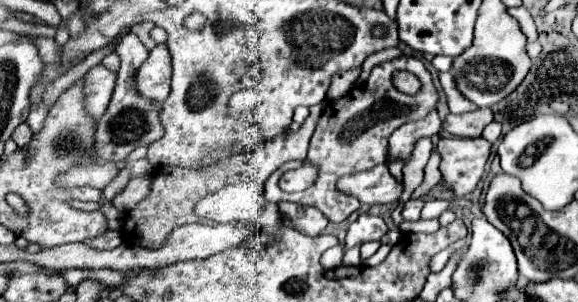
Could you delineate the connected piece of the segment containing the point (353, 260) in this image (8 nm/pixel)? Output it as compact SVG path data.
M357 244L348 250L343 257L343 265L345 266L359 266L362 264L360 258L360 248L362 244Z

